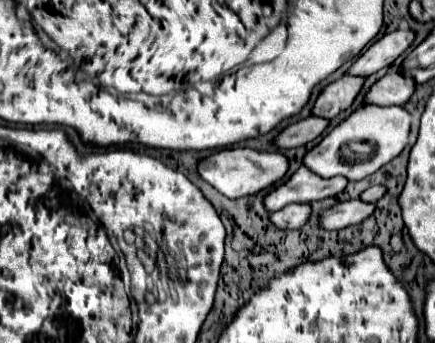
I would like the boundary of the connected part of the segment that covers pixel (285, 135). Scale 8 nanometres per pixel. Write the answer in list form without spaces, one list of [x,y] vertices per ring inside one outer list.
[[[310,115],[294,125],[288,125],[278,137],[276,137],[276,145],[282,149],[290,149],[290,147],[302,147],[310,141],[314,141],[316,137],[320,137],[326,127],[330,125],[328,119],[320,119],[316,115]]]

